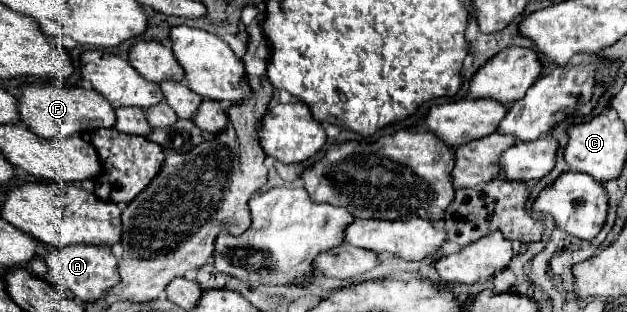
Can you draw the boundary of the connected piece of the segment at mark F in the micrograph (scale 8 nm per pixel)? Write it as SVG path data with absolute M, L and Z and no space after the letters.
M30 84L22 86L20 98L20 120L40 138L70 138L96 128L114 128L116 114L110 102L96 90L84 88L58 88L52 84Z

